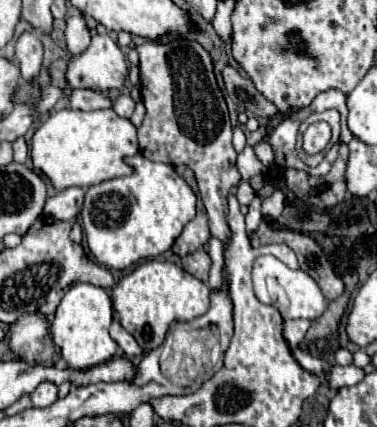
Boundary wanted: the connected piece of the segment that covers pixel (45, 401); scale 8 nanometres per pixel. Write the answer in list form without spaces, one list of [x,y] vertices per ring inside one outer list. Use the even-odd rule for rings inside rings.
[[[42,383],[42,387],[36,387],[34,395],[30,395],[32,407],[44,409],[44,407],[52,405],[58,399],[56,393],[58,393],[58,387],[54,387],[54,383]]]

